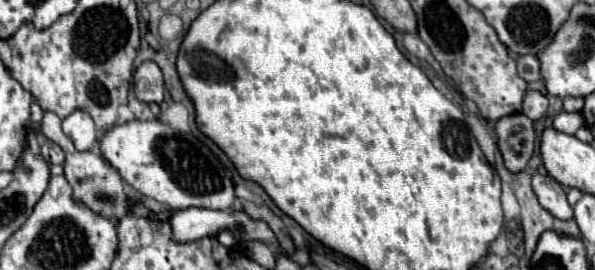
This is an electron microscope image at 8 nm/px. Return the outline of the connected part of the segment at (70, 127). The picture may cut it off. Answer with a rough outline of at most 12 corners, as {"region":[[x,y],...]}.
{"region":[[72,112],[62,120],[64,134],[76,150],[90,150],[98,140],[88,112]]}

